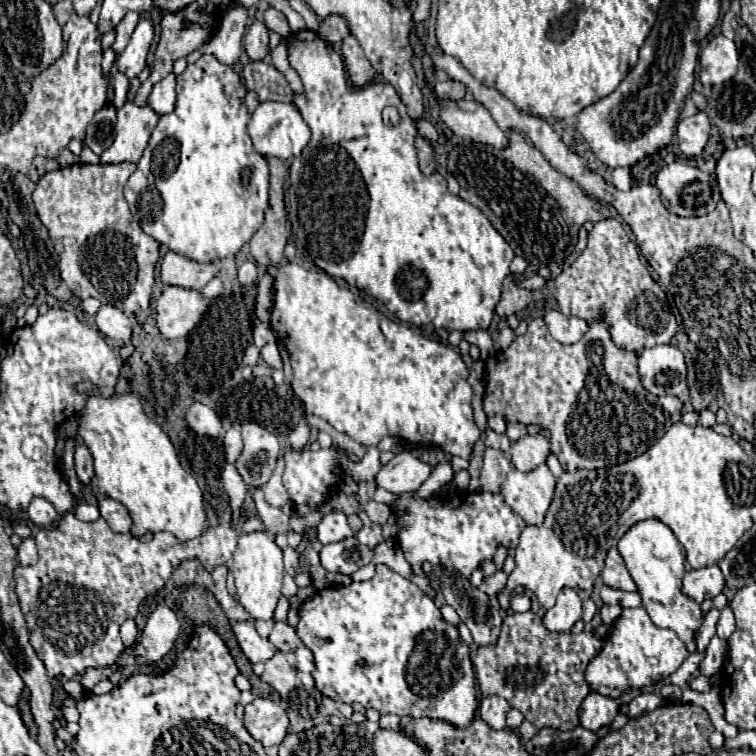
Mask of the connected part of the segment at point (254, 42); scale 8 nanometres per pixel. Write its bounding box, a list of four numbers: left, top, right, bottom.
[245,20,269,60]

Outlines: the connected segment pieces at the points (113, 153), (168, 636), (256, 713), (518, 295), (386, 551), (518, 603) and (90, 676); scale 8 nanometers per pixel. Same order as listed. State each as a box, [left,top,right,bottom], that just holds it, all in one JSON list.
[[101,102,159,164],[141,604,181,664],[243,698,289,748],[497,278,531,316],[373,542,413,578],[511,592,531,612],[81,666,115,690]]

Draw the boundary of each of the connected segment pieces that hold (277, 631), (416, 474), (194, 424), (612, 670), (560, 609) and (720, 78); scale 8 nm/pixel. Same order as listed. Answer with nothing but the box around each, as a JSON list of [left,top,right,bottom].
[[269,622,301,652],[375,448,431,492],[185,402,225,438],[585,608,689,700],[543,590,581,632],[699,34,739,84]]

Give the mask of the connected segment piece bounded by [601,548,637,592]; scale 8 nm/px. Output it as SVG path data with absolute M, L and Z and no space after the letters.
M611 548L609 550L609 554L605 558L605 566L601 570L601 580L607 586L617 588L617 590L629 590L629 592L635 592L637 590L631 574L625 568L625 562L623 562L621 554L617 552L617 548Z

